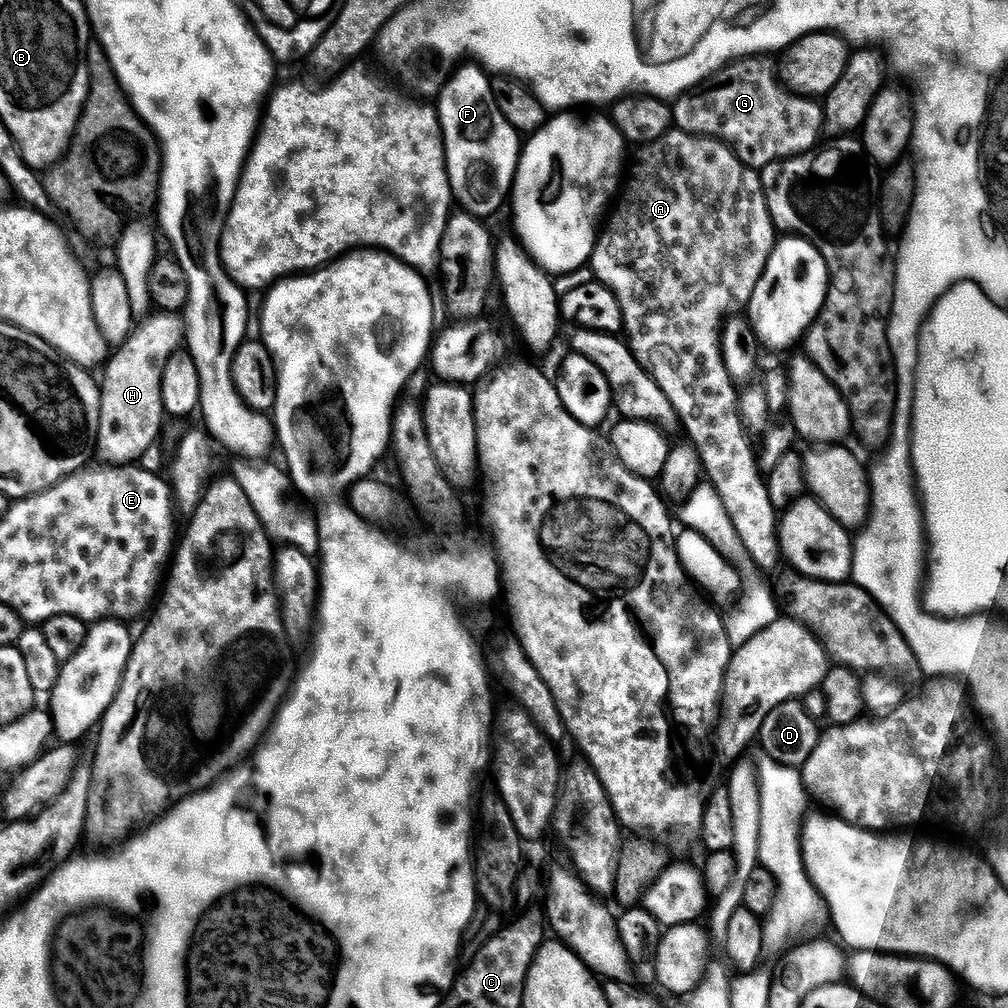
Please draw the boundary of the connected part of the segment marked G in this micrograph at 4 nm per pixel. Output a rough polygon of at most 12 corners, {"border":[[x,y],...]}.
{"border":[[741,58],[675,97],[672,122],[745,169],[811,153],[815,99]]}

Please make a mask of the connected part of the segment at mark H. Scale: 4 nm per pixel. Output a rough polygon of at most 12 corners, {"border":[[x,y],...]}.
{"border":[[152,314],[111,353],[96,452],[143,461],[164,428],[165,362],[186,340]]}

